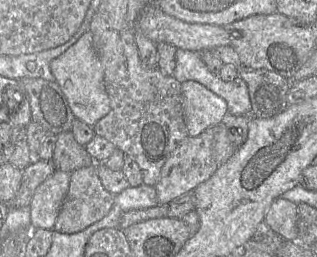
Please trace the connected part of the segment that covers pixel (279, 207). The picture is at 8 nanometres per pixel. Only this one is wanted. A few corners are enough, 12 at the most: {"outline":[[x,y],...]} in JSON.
{"outline":[[276,198],[264,225],[298,241],[297,205]]}

